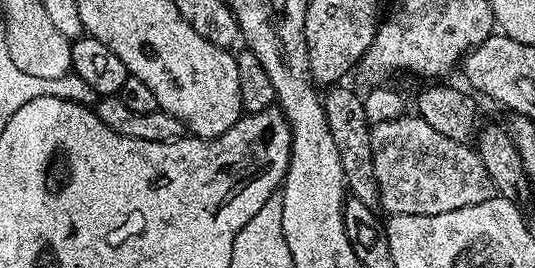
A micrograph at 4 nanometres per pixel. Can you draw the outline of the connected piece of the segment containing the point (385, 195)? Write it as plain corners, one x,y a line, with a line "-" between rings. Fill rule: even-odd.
402,114
396,120
372,125
369,133
375,182
379,186
381,208
386,213
447,214
447,210
487,202
495,194
491,174
487,174
481,155
468,143
439,134
421,116

